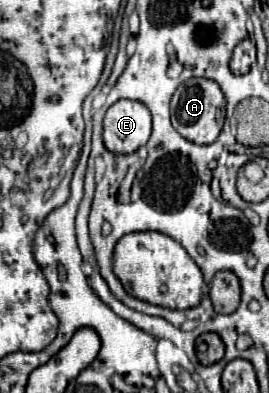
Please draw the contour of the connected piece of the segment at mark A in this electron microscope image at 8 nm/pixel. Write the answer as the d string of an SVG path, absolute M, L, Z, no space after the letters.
M192 77L176 89L172 103L170 103L170 111L172 111L172 125L184 139L188 139L196 145L210 145L216 141L216 137L222 131L226 99L216 81Z

